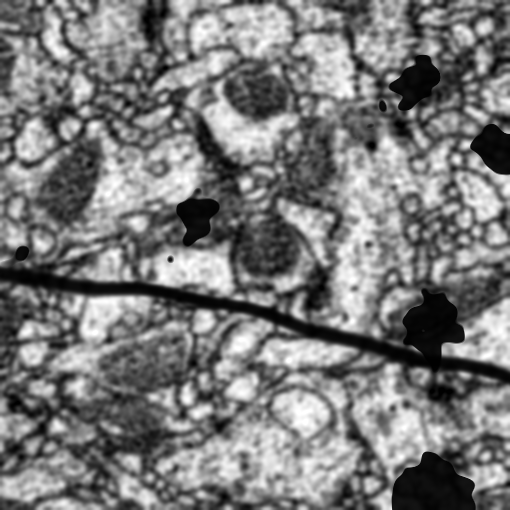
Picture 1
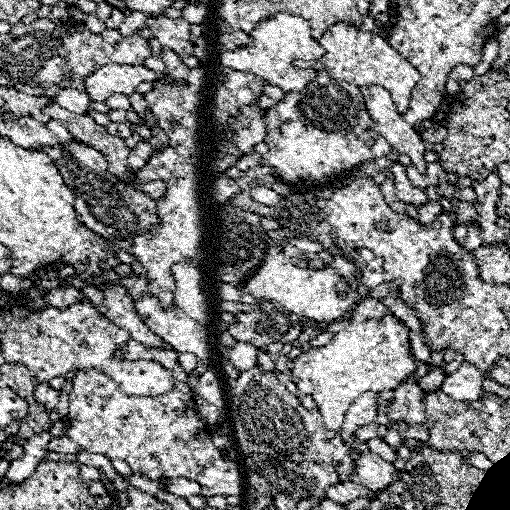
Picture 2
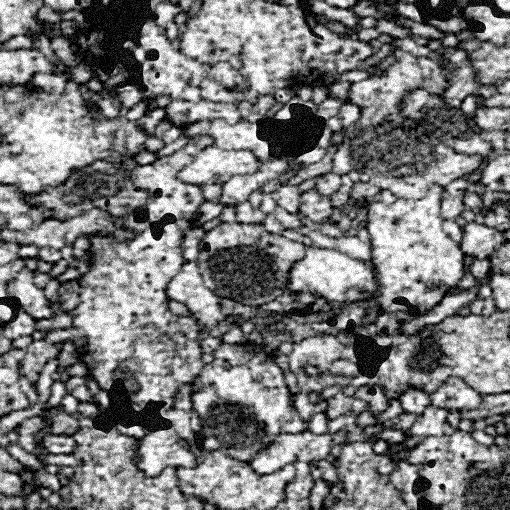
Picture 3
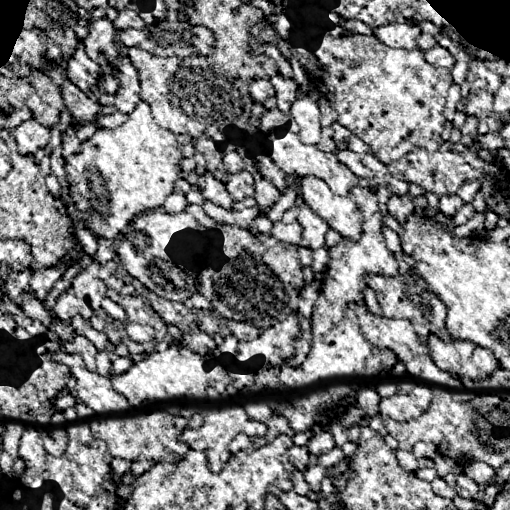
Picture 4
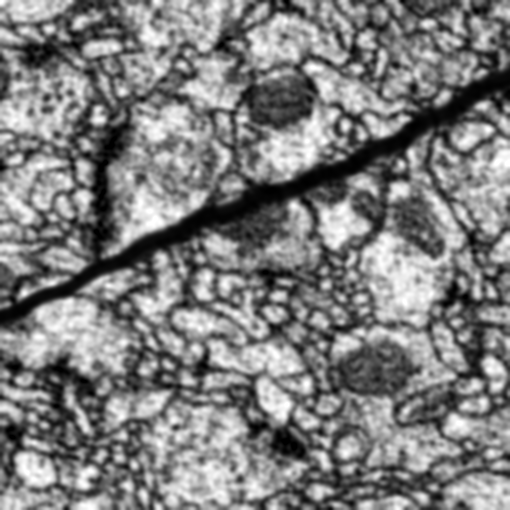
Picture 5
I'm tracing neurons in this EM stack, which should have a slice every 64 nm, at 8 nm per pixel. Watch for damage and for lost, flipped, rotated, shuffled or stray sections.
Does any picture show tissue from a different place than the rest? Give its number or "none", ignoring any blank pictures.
none

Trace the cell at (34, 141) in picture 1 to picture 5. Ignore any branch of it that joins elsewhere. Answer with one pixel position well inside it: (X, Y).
(464, 136)

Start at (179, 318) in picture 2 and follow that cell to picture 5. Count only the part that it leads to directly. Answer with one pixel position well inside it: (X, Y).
(277, 358)

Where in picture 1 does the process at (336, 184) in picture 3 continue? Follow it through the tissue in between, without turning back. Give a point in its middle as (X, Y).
(203, 321)

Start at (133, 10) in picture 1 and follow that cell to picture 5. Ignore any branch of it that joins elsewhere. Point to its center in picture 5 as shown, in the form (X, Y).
(417, 68)

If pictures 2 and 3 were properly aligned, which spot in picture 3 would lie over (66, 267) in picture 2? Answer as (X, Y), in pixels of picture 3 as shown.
(105, 119)

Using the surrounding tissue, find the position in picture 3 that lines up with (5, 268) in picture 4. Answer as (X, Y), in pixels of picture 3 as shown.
(453, 405)

